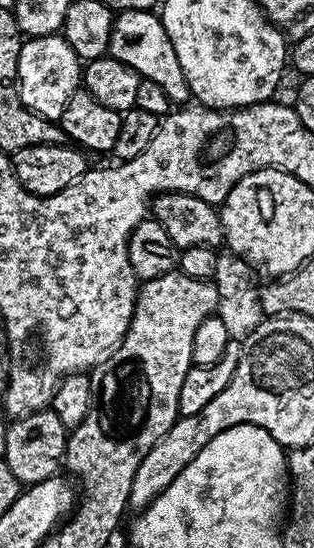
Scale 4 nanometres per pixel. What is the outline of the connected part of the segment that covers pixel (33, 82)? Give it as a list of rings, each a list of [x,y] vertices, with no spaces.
[[[60,33],[22,41],[21,51],[17,54],[17,95],[31,113],[60,123],[67,100],[71,100],[82,82],[83,63]]]

